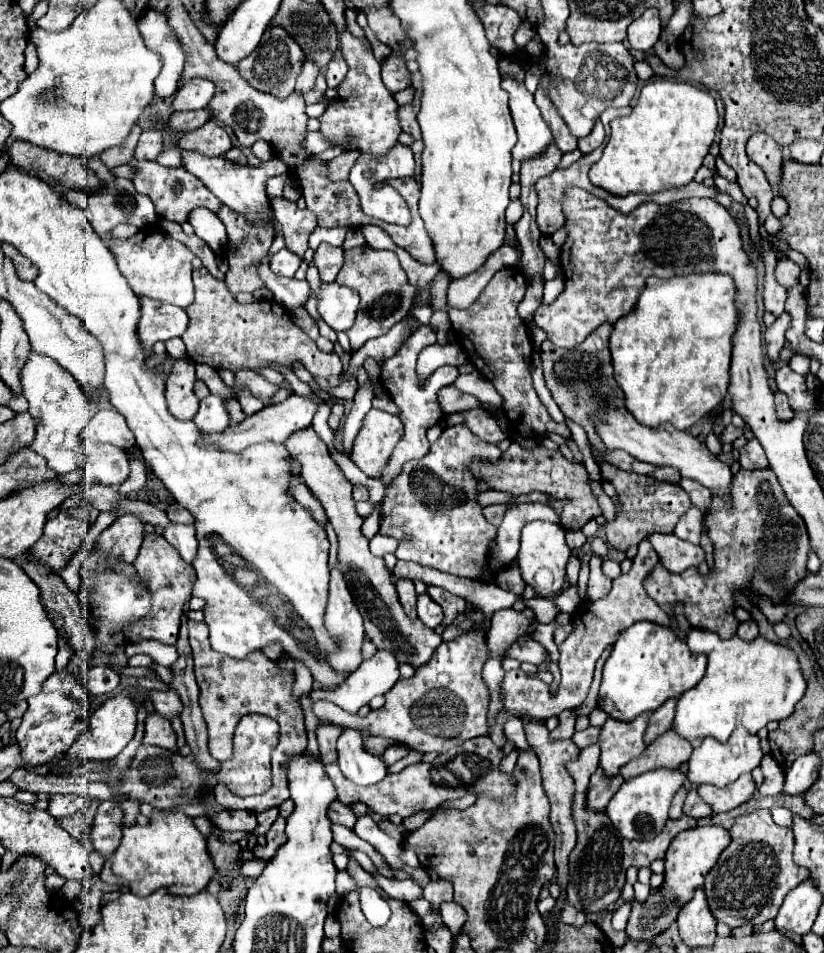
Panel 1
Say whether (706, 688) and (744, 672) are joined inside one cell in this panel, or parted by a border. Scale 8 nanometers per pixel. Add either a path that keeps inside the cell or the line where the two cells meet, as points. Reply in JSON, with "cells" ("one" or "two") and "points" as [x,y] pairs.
{"cells":"one","points":[[726,696]]}

